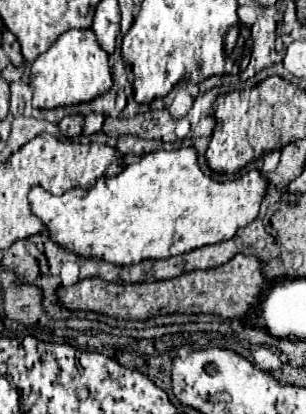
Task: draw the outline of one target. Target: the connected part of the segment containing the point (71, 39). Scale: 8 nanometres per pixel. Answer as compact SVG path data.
M92 28L70 30L62 34L48 52L40 54L32 64L30 86L34 92L32 106L42 110L90 102L106 94L112 88L112 72L108 66L108 54L98 44Z

